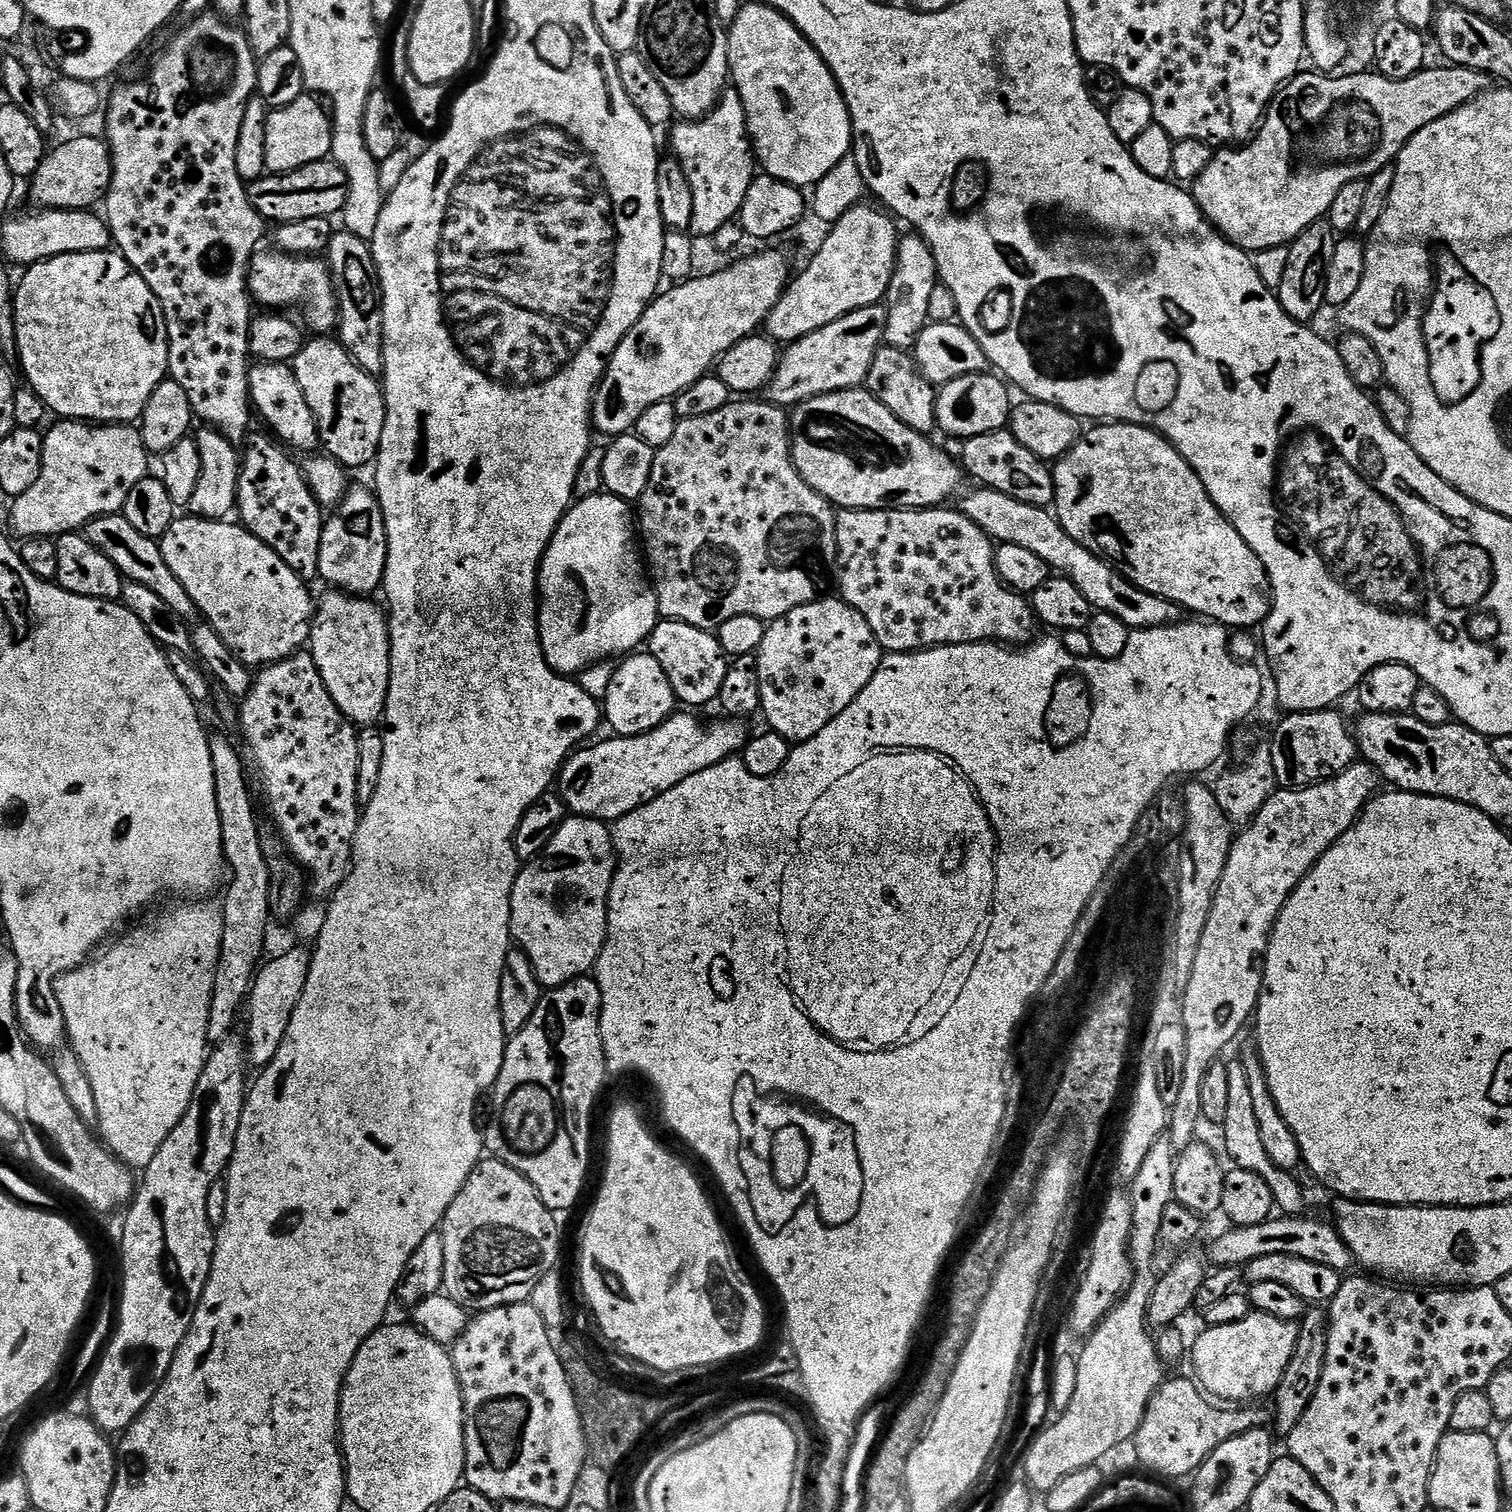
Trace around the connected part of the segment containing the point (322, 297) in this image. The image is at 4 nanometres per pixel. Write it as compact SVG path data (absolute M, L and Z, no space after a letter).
M265 250L257 251L256 255L252 257L252 264L248 268L248 291L257 305L265 304L263 307L268 310L292 310L288 308L301 308L304 311L302 320L309 329L313 328L313 333L316 334L328 334L328 332L337 327L338 324L338 305L336 303L336 288L332 285L332 273L328 271L327 263L323 259L317 258L315 255L288 255L286 252L281 250L273 250L274 252L264 252Z

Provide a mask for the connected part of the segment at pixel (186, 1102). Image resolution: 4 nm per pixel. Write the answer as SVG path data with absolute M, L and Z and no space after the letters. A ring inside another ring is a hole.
M180 902L177 903L180 904L177 908L166 909L165 912L150 917L145 924L140 924L137 928L129 927L127 931L120 934L125 934L125 936L117 935L111 942L105 943L95 955L85 960L80 967L72 969L71 972L64 972L54 981L58 1006L62 1010L62 1018L64 1019L67 1043L74 1054L77 1055L82 1070L86 1072L86 1076L90 1080L90 1087L94 1090L97 1118L99 1120L99 1137L103 1140L108 1151L132 1170L148 1168L150 1162L154 1162L154 1154L158 1154L158 1150L162 1150L162 1142L166 1142L166 1138L170 1138L170 1130L174 1130L174 1126L178 1126L178 1122L182 1122L182 1118L190 1106L194 1086L198 1086L198 1074L202 1074L205 1059L210 1051L208 1011L210 1010L212 991L214 990L214 974L216 973L220 947L222 946L224 910L223 907L216 905L215 908L212 904L204 903L208 902Z

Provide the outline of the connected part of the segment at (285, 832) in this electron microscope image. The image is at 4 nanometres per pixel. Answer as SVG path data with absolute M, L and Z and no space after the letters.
M301 650L299 652L295 652L293 656L287 656L285 660L279 660L278 662L274 662L273 664L266 664L263 665L255 673L253 682L252 682L252 689L249 690L247 696L243 697L242 703L239 705L238 708L238 729L240 728L240 732L244 735L244 744L248 747L248 752L246 750L247 759L250 761L250 768L251 771L254 773L256 771L256 776L260 779L260 792L264 795L264 804L268 807L268 812L272 815L272 820L276 823L276 828L280 833L278 833L279 839L282 841L283 847L286 849L287 855L291 856L293 860L296 861L297 864L300 865L301 869L305 873L310 874L310 892L314 895L313 897L316 898L328 898L331 897L332 893L336 891L337 888L340 887L340 884L343 880L348 877L348 869L352 867L352 840L356 836L356 827L360 825L360 817L362 815L362 808L361 805L358 803L356 798L356 791L358 790L358 728L357 725L353 724L351 720L347 720L346 717L342 714L342 710L336 703L334 702L334 698L330 694L330 690L326 690L326 682L322 682L322 674L318 670L318 666L314 662L314 658L312 657L311 651L308 650Z

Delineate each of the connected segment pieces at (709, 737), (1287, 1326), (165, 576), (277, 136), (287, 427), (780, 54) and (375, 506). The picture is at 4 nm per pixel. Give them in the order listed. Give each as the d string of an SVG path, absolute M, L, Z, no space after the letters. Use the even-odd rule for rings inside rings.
M691 711L673 712L669 720L662 722L646 734L613 735L612 740L604 740L601 744L592 742L573 751L572 755L564 761L558 777L558 795L563 798L569 813L605 822L621 820L638 806L666 794L666 790L678 786L678 782L690 778L690 774L710 770L710 766L718 766L718 762L733 759L750 739L749 733L744 733L744 728L740 725L743 723L739 719L723 718L724 720L716 720L713 724L703 724L698 717L691 716L688 712Z
M1253 1311L1246 1318L1242 1318L1242 1322L1230 1322L1230 1326L1214 1324L1205 1329L1205 1332L1197 1338L1196 1345L1193 1348L1191 1345L1190 1360L1192 1356L1192 1364L1196 1367L1195 1379L1209 1397L1240 1406L1245 1402L1263 1401L1260 1400L1263 1396L1271 1397L1275 1393L1276 1388L1282 1382L1282 1374L1286 1374L1286 1366L1294 1354L1297 1325L1293 1321L1279 1320Z
M124 515L96 517L86 526L86 535L94 547L102 549L106 558L110 558L110 562L114 562L114 566L118 566L120 575L125 580L142 582L142 586L154 590L154 594L160 595L179 616L192 618L197 615L194 598L190 598L190 594L186 594L186 586L182 586L182 582L178 582L178 578L174 578L174 570L170 570L170 566L166 566L166 558L162 558L159 543L146 538L146 534L134 530L134 526L130 526L130 522L126 522Z
M302 95L290 102L290 106L269 111L266 122L266 169L269 173L293 172L302 166L329 159L331 155L332 117L315 95Z
M257 363L249 371L248 388L252 392L253 409L276 430L274 434L279 441L297 448L300 454L312 454L321 447L314 410L310 410L310 402L306 402L306 394L302 394L302 386L298 386L298 378L291 366L287 363Z
M741 3L738 10L738 18L728 28L728 71L730 73L731 83L734 85L734 91L742 98L744 109L746 110L746 122L748 123L748 139L752 141L752 150L758 161L759 167L767 175L781 180L787 184L793 184L794 187L804 190L809 186L815 186L819 181L834 169L838 162L849 155L852 151L852 119L848 113L848 107L844 101L844 96L840 92L840 87L836 84L836 79L832 76L832 71L826 66L826 62L818 54L818 50L810 41L805 38L792 25L791 20L787 20L778 9L771 8L768 3L760 4Z
M349 487L347 496L324 522L319 579L324 579L328 586L348 592L351 596L368 598L381 591L387 557L388 535L380 499L371 487Z

